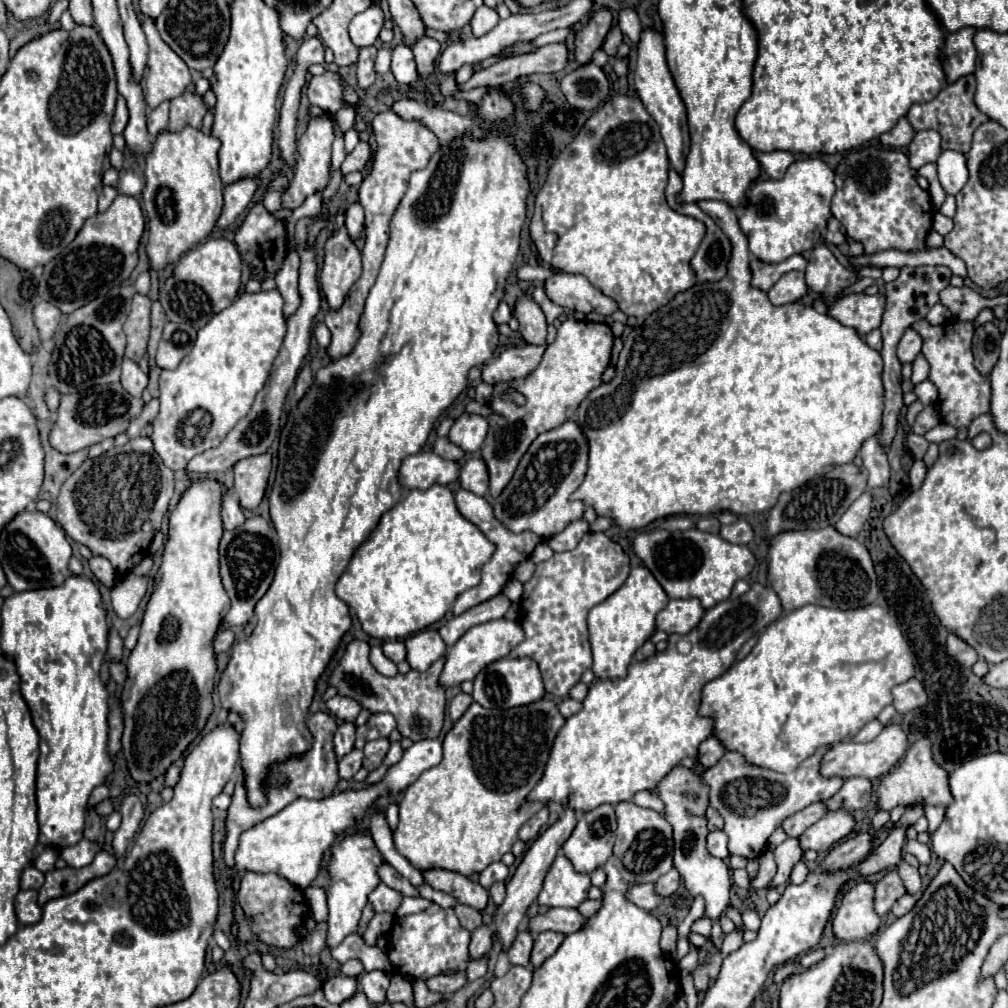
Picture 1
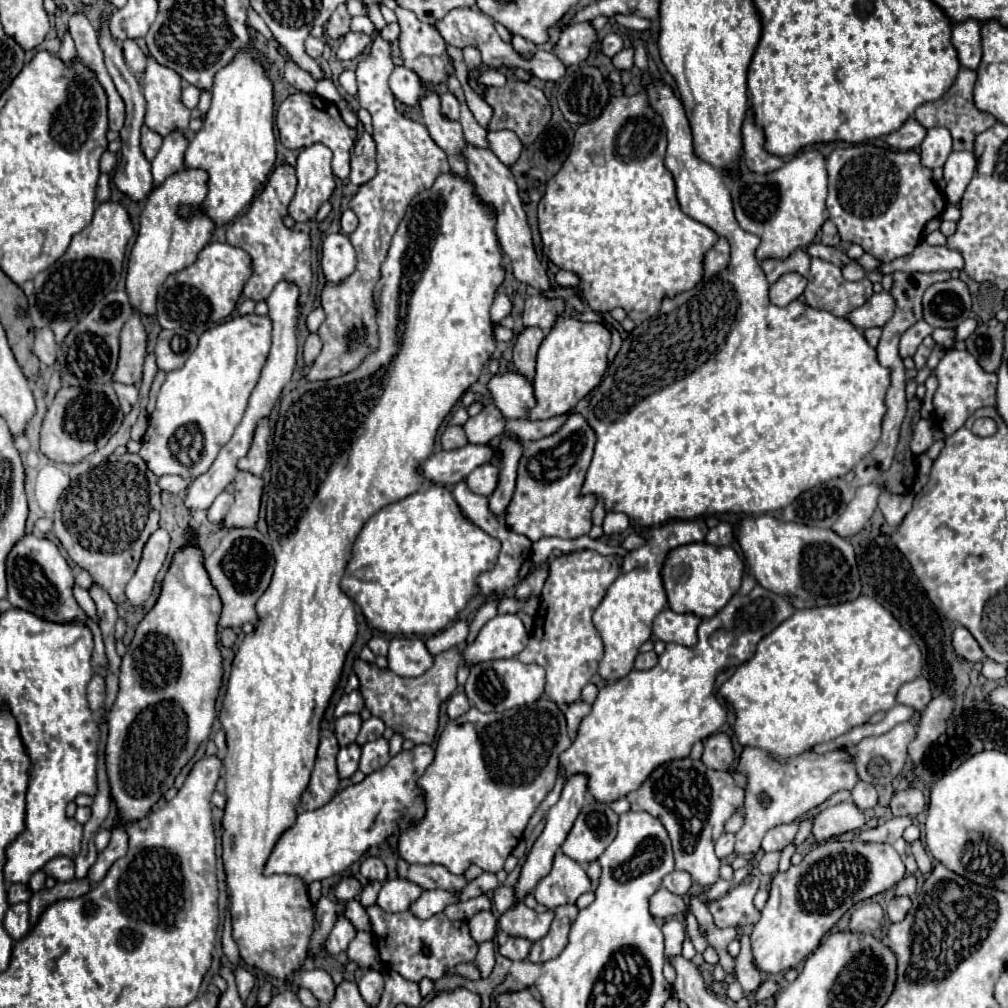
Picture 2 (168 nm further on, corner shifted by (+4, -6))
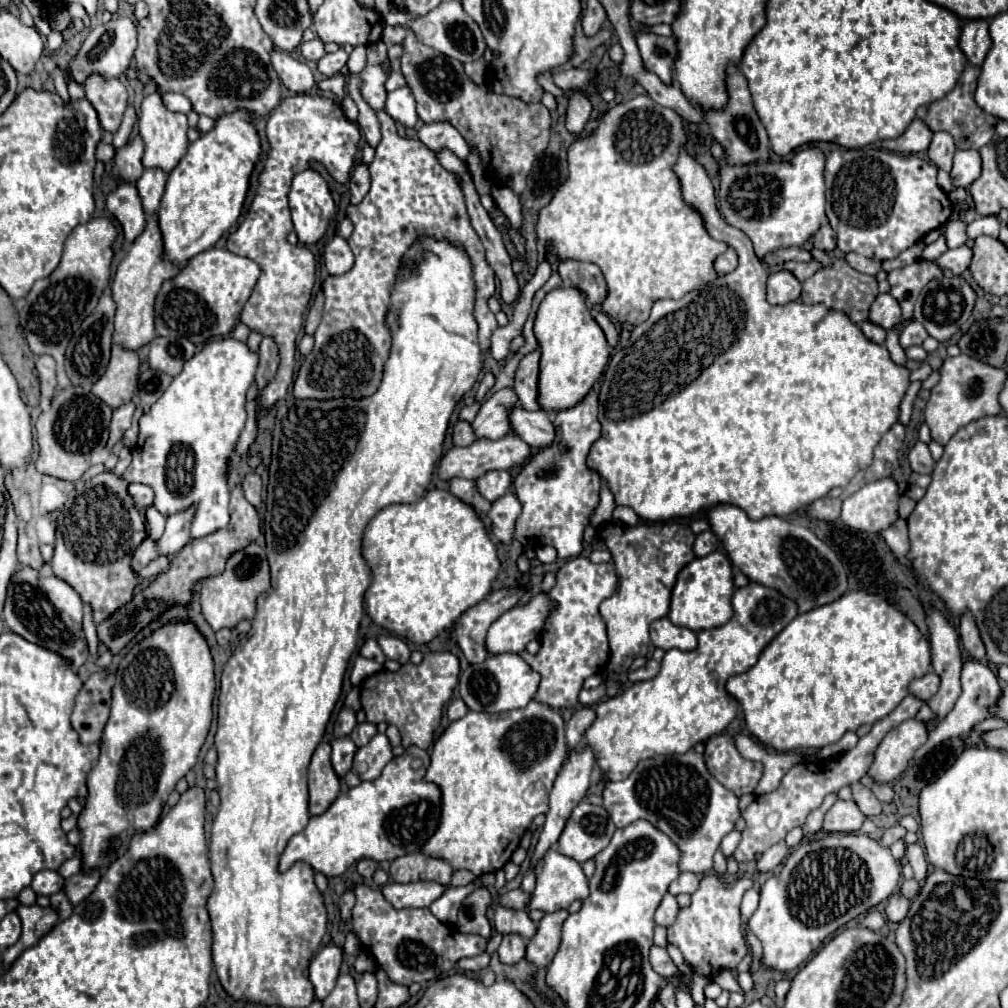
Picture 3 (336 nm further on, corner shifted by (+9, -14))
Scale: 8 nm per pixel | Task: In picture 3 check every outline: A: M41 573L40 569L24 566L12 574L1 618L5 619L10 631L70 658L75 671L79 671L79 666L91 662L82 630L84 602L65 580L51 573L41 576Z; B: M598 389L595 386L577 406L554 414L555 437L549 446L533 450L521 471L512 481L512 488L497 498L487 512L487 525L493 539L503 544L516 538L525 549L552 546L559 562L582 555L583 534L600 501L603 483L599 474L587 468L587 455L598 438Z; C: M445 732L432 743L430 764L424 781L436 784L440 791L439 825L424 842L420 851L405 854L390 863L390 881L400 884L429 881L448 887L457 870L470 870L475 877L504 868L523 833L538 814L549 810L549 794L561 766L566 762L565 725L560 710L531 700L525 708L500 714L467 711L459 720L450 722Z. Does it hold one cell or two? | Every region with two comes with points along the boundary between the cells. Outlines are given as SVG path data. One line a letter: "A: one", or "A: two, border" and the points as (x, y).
A: one
B: two, border (512, 487), (521, 506), (513, 528), (514, 537)
C: two, border (420, 850), (429, 857), (445, 860), (454, 870)

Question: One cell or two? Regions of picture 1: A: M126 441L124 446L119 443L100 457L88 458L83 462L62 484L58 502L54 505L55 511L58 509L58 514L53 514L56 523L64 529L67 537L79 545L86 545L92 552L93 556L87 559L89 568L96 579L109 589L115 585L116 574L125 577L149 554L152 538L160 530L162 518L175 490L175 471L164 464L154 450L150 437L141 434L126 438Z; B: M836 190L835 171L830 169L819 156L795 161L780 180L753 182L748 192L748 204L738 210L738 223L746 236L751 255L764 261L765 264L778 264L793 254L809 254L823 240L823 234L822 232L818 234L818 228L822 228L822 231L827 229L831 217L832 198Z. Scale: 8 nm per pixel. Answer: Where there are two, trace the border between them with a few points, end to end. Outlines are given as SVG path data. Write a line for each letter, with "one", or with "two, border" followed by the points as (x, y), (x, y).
A: two, border (93, 555), (102, 555), (111, 564), (116, 573)
B: one

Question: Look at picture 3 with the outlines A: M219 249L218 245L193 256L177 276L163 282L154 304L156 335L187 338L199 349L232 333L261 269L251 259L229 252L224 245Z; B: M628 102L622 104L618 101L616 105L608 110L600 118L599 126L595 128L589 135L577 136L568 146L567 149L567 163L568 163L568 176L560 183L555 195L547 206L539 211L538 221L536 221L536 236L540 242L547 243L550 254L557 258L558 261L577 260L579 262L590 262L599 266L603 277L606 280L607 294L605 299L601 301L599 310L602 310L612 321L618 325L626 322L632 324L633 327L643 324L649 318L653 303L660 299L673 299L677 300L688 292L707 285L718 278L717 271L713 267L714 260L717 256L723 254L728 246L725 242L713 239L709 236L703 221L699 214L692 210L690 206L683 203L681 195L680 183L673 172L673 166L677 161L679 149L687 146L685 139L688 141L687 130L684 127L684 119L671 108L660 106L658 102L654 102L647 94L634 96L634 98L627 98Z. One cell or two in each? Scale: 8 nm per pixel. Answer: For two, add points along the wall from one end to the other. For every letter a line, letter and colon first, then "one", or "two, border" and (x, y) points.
A: one
B: one

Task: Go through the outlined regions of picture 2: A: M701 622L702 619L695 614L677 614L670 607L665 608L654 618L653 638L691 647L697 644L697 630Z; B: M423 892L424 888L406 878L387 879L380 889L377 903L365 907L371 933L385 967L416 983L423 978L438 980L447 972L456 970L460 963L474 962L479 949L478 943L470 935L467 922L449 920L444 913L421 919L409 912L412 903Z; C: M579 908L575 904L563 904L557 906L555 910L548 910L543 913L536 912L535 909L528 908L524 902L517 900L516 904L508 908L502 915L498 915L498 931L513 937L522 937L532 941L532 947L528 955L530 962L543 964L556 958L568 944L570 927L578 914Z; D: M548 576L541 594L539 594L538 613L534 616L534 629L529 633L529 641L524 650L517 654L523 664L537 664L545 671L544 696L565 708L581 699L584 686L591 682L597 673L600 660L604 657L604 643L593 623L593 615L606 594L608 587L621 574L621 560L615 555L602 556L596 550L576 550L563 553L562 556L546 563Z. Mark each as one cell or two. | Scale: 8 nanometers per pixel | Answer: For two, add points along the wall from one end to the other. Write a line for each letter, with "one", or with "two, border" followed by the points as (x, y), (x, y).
A: one
B: two, border (377, 903), (381, 909), (388, 912), (408, 911)
C: two, border (553, 910), (549, 930), (542, 937), (532, 942)
D: one

